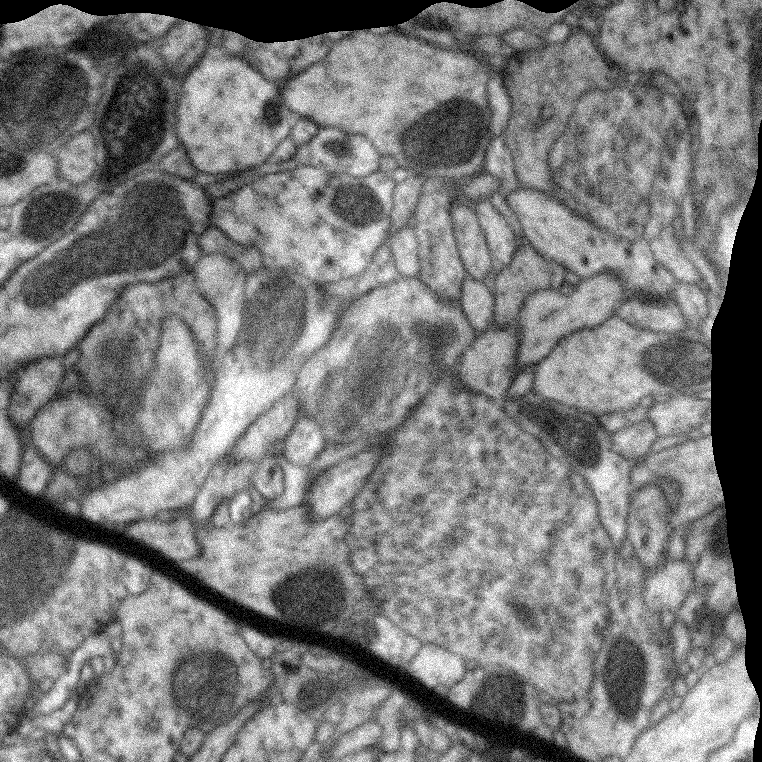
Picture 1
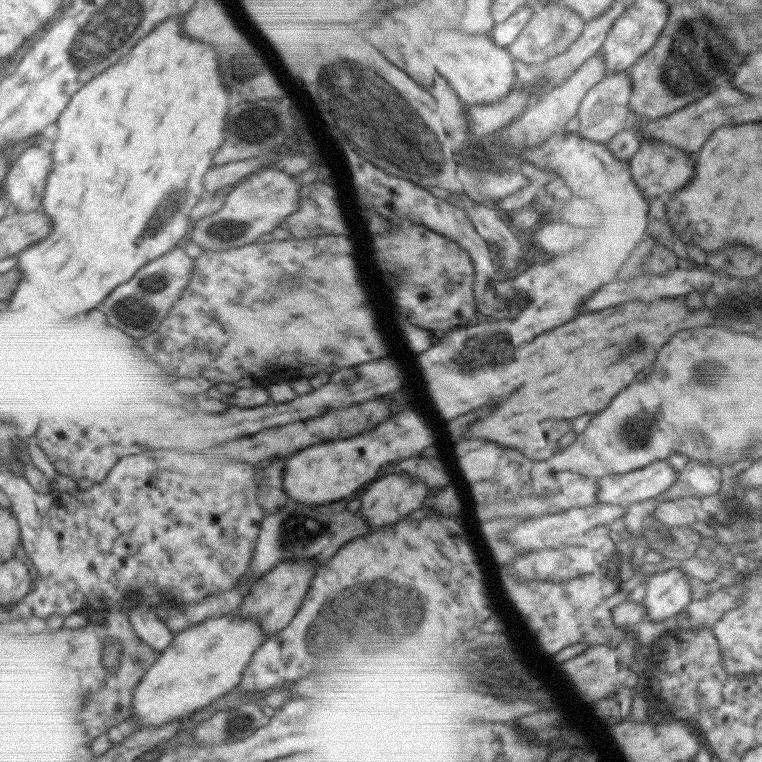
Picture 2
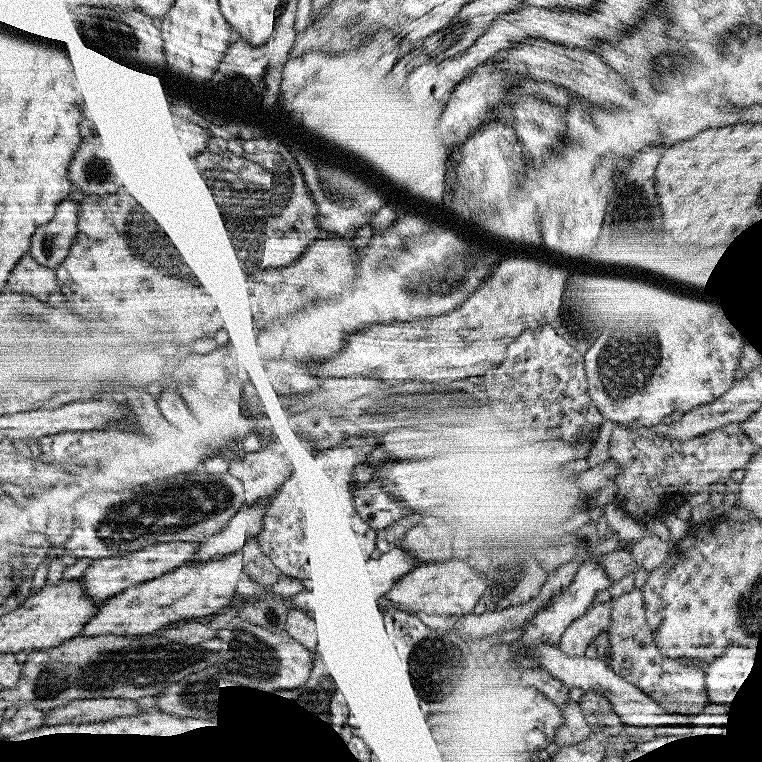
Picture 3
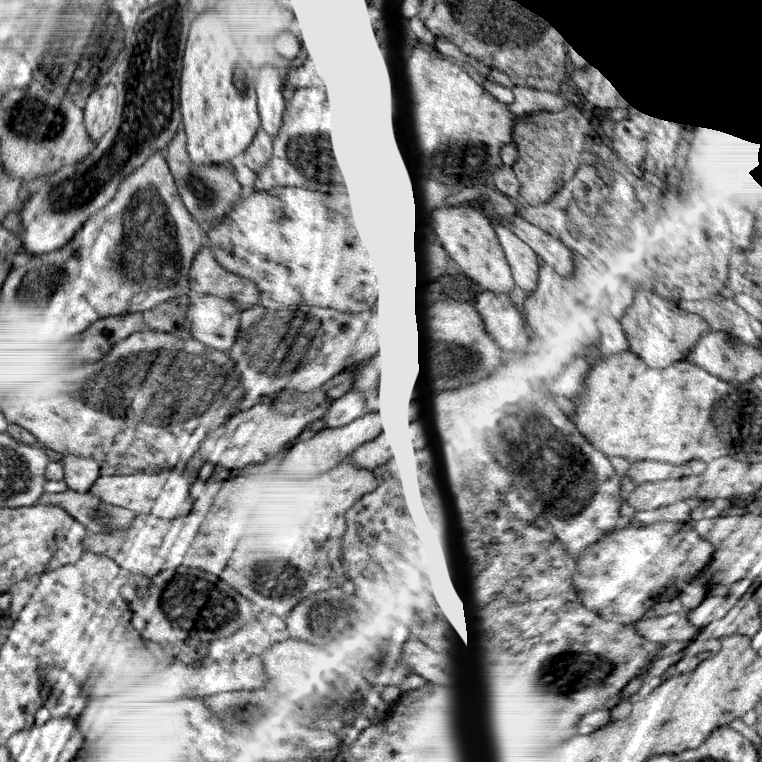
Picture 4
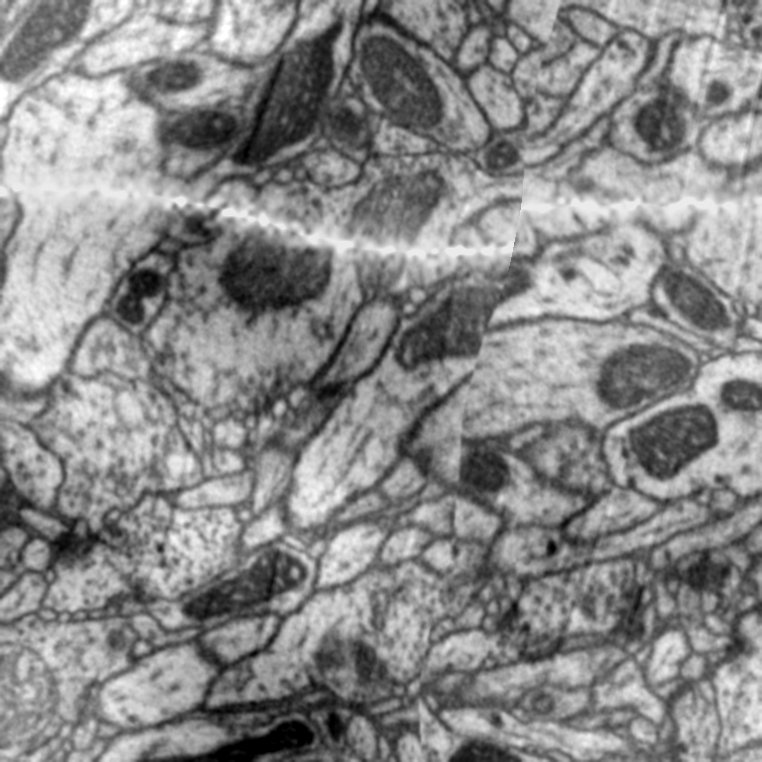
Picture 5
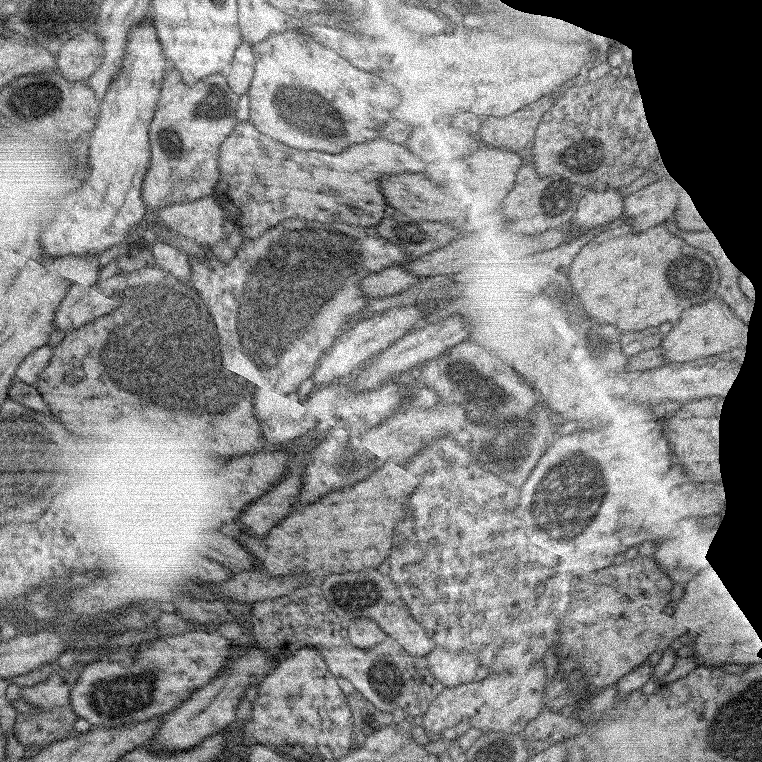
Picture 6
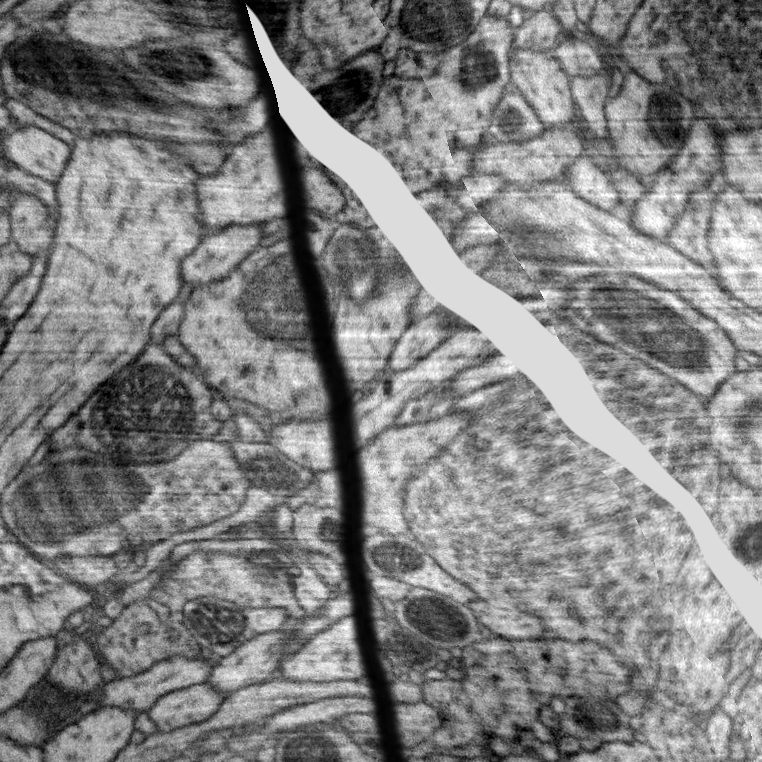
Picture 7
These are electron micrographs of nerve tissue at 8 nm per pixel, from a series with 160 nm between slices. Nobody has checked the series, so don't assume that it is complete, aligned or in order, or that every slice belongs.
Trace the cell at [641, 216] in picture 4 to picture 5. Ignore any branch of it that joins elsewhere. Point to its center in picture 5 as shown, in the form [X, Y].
[718, 79]

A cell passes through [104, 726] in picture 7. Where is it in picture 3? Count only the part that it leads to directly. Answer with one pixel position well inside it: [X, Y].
[53, 615]

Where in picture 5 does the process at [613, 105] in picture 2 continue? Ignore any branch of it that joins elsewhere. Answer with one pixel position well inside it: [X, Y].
[530, 188]

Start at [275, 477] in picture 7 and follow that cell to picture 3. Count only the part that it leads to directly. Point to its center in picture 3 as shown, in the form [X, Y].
[285, 378]

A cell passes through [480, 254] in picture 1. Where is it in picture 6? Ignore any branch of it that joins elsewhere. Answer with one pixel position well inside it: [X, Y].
[414, 197]

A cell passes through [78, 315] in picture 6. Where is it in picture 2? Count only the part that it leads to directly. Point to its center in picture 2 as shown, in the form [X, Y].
[255, 206]

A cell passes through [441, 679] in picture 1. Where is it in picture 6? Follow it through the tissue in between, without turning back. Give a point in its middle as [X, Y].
[450, 671]

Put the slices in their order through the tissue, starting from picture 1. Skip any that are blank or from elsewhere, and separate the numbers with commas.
1, 4, 7, 6, 3, 5, 2

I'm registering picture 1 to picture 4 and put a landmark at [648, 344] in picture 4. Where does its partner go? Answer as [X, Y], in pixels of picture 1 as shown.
[615, 303]

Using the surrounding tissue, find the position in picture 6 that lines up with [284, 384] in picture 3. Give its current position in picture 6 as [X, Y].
[271, 574]

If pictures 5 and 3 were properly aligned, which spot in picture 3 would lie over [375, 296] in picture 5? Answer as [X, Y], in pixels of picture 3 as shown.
[352, 208]

